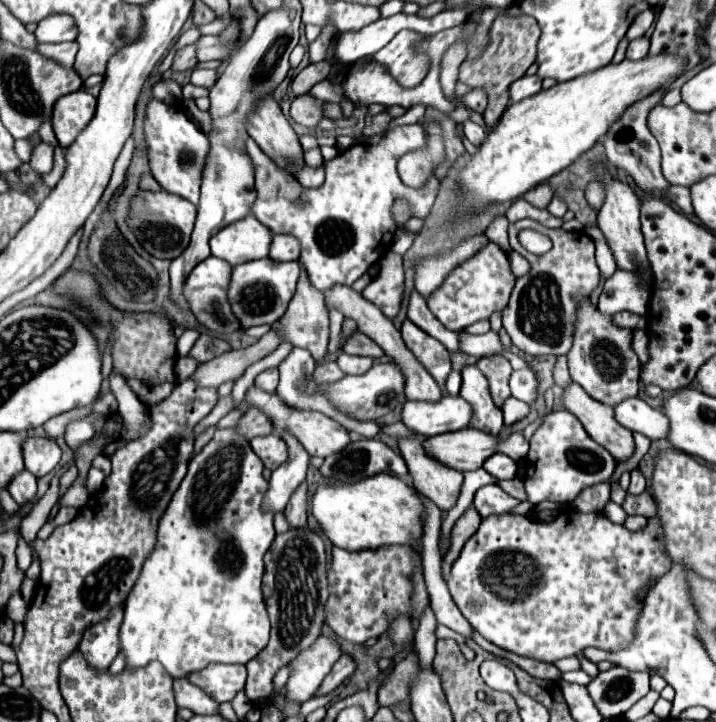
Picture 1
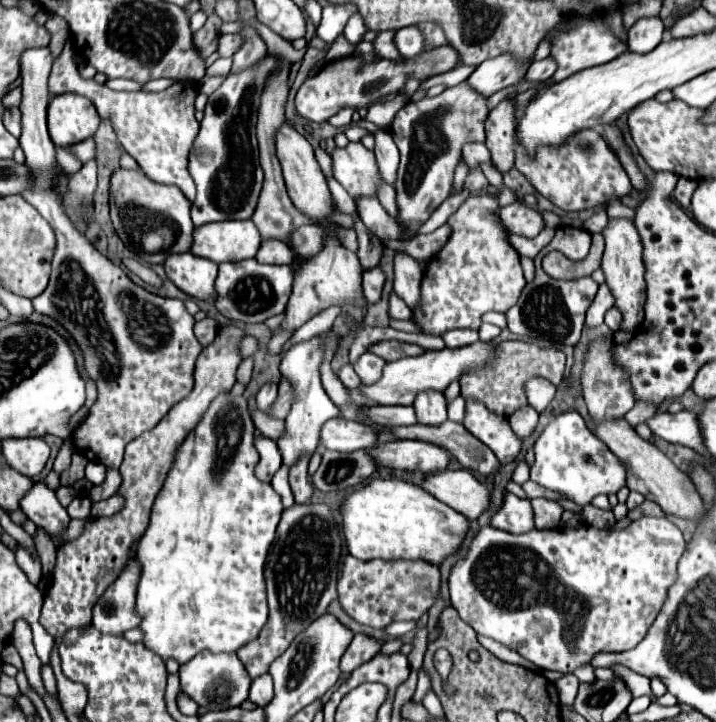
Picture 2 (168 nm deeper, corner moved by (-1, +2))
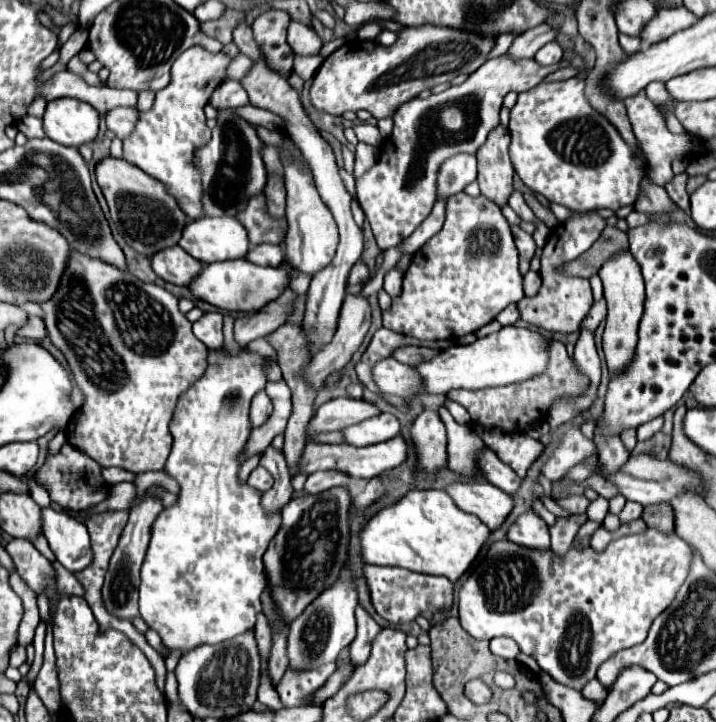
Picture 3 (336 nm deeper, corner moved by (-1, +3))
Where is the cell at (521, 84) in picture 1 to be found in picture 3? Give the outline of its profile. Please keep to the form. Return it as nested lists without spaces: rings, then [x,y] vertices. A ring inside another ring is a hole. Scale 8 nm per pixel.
[[[552,41],[552,43],[546,43],[542,49],[538,49],[538,53],[534,55],[534,59],[540,63],[540,65],[552,65],[552,63],[558,63],[562,59],[562,47]]]

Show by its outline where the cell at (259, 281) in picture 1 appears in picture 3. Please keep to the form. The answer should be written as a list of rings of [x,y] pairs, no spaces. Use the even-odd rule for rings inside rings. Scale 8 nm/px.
[[[232,259],[232,261],[216,261],[214,265],[202,265],[198,277],[190,281],[188,289],[196,299],[202,299],[214,307],[224,311],[246,311],[254,313],[262,309],[266,303],[276,299],[288,283],[288,277],[278,267],[260,267],[246,259]]]

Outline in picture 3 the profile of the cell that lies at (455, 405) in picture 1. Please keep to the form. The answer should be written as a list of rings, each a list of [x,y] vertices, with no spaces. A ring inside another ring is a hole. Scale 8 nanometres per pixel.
[[[336,397],[316,409],[310,425],[306,425],[306,437],[312,439],[314,435],[320,435],[320,433],[342,431],[378,413],[380,409],[366,401],[358,401],[352,397]]]

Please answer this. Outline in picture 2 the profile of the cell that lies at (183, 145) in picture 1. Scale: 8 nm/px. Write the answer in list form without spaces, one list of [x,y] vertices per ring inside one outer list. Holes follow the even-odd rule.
[[[72,40],[66,42],[64,52],[54,62],[50,72],[50,94],[64,94],[74,92],[90,98],[100,114],[100,118],[110,118],[112,126],[118,134],[118,140],[126,148],[126,152],[140,164],[142,172],[158,182],[158,184],[174,184],[178,186],[184,196],[194,202],[196,186],[188,174],[188,156],[192,150],[192,142],[198,134],[198,120],[194,118],[194,98],[198,92],[196,82],[178,80],[174,86],[162,92],[114,92],[106,88],[106,84],[96,84],[94,80],[84,80],[78,74],[78,68],[72,62],[74,44]]]

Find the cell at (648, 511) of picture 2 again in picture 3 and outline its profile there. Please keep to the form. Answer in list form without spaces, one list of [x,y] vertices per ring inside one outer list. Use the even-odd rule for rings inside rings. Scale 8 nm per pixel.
[[[668,503],[644,507],[642,519],[652,529],[660,529],[664,533],[672,533],[674,531],[674,509],[670,509]]]

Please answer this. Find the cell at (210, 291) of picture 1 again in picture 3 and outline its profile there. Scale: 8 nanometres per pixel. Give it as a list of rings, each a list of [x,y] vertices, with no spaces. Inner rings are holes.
[[[178,245],[170,249],[162,249],[162,253],[154,253],[152,257],[154,273],[174,285],[188,285],[200,271],[200,267],[202,263],[190,257]]]

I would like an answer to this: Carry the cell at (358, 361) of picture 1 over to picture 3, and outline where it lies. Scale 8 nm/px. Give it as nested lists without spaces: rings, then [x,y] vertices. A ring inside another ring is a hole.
[[[390,357],[380,361],[372,373],[382,393],[398,395],[402,399],[414,399],[414,389],[418,389],[418,373],[414,373],[412,367]]]

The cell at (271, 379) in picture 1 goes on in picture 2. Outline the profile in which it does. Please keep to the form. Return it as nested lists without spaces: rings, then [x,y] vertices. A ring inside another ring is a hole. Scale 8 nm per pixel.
[[[266,382],[260,386],[258,394],[256,394],[256,402],[258,402],[258,408],[262,412],[266,412],[270,408],[270,404],[276,400],[276,394],[278,394],[278,382]]]

